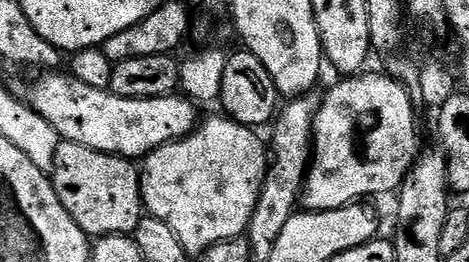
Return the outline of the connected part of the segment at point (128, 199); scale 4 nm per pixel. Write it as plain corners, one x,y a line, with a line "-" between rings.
61,141
54,156
54,166
50,173
54,192
58,192
58,200
62,200
62,208
74,216
78,228
93,239
111,238
113,236
135,235
141,218
145,217
144,200
140,196
140,170
129,159
119,154
98,152
94,148
86,148
82,144

